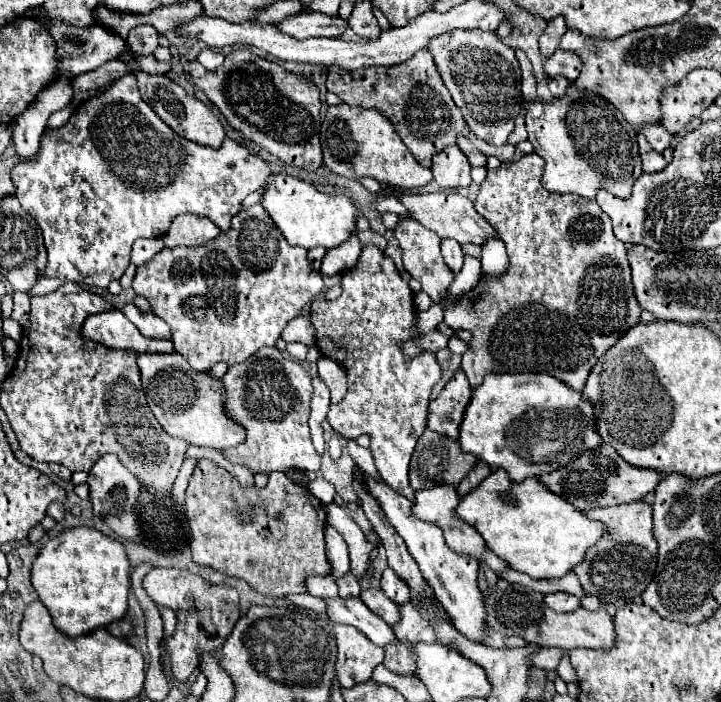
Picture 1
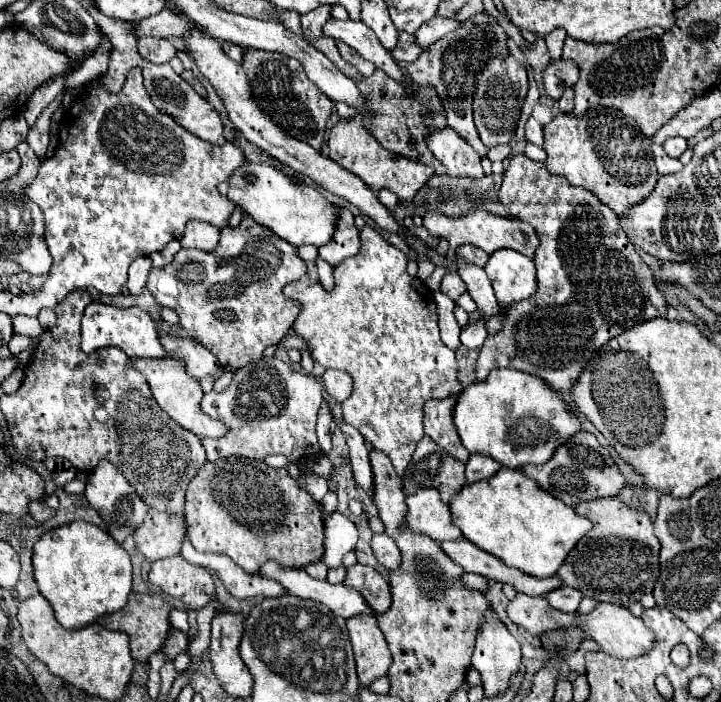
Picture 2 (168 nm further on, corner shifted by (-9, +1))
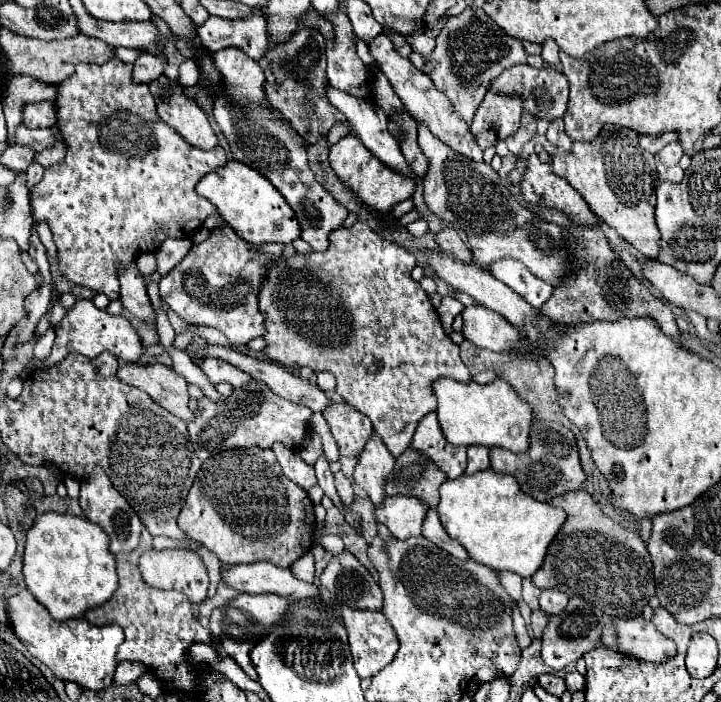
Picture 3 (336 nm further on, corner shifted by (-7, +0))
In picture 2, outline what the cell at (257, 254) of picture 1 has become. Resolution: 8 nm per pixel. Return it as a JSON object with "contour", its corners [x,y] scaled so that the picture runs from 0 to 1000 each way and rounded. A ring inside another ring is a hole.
{"contour":[[[337,309],[329,323],[307,326],[307,340],[295,358],[251,355],[232,383],[209,383],[204,412],[221,434],[245,443],[251,463],[298,503],[309,523],[331,526],[359,514],[368,494],[401,474],[415,434],[393,423],[390,415],[423,389],[423,372],[406,349]]]}

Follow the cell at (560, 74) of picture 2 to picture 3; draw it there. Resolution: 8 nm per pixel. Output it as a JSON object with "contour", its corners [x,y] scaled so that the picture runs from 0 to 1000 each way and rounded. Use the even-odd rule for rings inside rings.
{"contour":[[[720,91],[706,100],[698,100],[695,108],[689,108],[681,117],[681,125],[689,131],[700,134],[720,134],[725,137],[725,154],[736,162],[742,162],[750,171],[770,171],[778,168],[786,157],[786,140],[789,140],[789,117],[784,105],[778,105],[775,97],[753,94],[753,97],[739,97],[734,91]]]}

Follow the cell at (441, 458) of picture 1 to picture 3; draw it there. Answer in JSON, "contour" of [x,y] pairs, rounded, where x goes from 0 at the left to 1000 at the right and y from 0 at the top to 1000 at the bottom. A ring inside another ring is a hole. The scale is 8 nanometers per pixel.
{"contour":[[[562,641],[551,658],[545,672],[537,681],[534,701],[537,704],[564,704],[589,712],[598,724],[609,715],[609,692],[617,687],[617,675],[595,658],[595,652],[584,652],[578,641]]]}

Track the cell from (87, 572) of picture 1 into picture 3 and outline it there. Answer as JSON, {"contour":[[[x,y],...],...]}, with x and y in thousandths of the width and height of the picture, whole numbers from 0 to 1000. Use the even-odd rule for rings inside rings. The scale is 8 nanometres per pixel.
{"contour":[[[57,732],[37,758],[32,818],[40,843],[76,883],[112,880],[121,869],[154,855],[162,840],[160,792],[151,786],[148,761],[121,738],[98,732]]]}

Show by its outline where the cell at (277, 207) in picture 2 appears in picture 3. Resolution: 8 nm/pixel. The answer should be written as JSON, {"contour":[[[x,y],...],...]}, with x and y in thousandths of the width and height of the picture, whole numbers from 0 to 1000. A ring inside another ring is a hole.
{"contour":[[[318,228],[312,236],[290,245],[273,262],[273,276],[287,282],[301,296],[307,311],[329,330],[329,336],[348,348],[404,348],[417,336],[412,308],[406,305],[395,282],[387,276],[387,271],[362,245],[340,236],[337,231]]]}

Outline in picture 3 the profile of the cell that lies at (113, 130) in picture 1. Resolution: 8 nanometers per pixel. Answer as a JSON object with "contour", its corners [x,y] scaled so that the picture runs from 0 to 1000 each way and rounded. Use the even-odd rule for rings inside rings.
{"contour":[[[154,83],[154,85],[148,85],[146,91],[110,91],[107,97],[104,97],[104,103],[101,103],[101,108],[98,111],[93,111],[90,117],[85,117],[82,120],[82,131],[79,131],[79,142],[76,142],[76,154],[79,154],[79,182],[82,182],[82,188],[87,191],[87,202],[90,202],[90,208],[93,208],[93,219],[90,219],[90,225],[87,225],[87,231],[82,231],[82,234],[76,234],[76,236],[68,236],[68,239],[62,239],[62,248],[60,248],[60,254],[57,254],[57,259],[54,262],[49,262],[46,268],[43,268],[43,276],[40,276],[40,285],[43,285],[43,296],[46,296],[46,311],[51,313],[51,316],[65,316],[68,319],[68,325],[71,325],[71,330],[74,330],[74,345],[76,345],[76,350],[79,350],[79,359],[82,359],[82,385],[85,385],[85,393],[90,396],[90,399],[96,399],[96,402],[101,402],[101,405],[110,405],[110,407],[118,407],[118,410],[123,410],[123,413],[129,413],[129,416],[140,416],[140,419],[146,419],[151,427],[162,427],[165,425],[165,402],[162,402],[162,379],[176,379],[179,373],[184,373],[184,368],[190,368],[196,359],[212,359],[212,356],[218,356],[218,350],[223,350],[223,345],[229,342],[229,339],[262,339],[273,325],[279,325],[282,322],[282,316],[284,316],[284,311],[290,311],[290,308],[295,308],[295,305],[301,305],[301,296],[287,285],[287,282],[279,282],[273,274],[270,274],[270,265],[273,265],[273,259],[284,251],[284,248],[290,248],[290,245],[295,245],[295,242],[301,242],[301,239],[307,239],[307,236],[312,236],[312,231],[315,231],[315,222],[312,222],[312,214],[307,211],[307,208],[301,208],[301,211],[295,211],[295,214],[279,214],[279,211],[268,211],[259,199],[254,199],[248,191],[245,191],[245,185],[240,185],[234,177],[229,177],[229,174],[215,174],[215,142],[212,142],[212,137],[207,134],[207,123],[204,120],[190,120],[190,117],[184,117],[184,91],[173,91],[173,88],[168,88],[168,85],[162,85],[162,83]]]}

